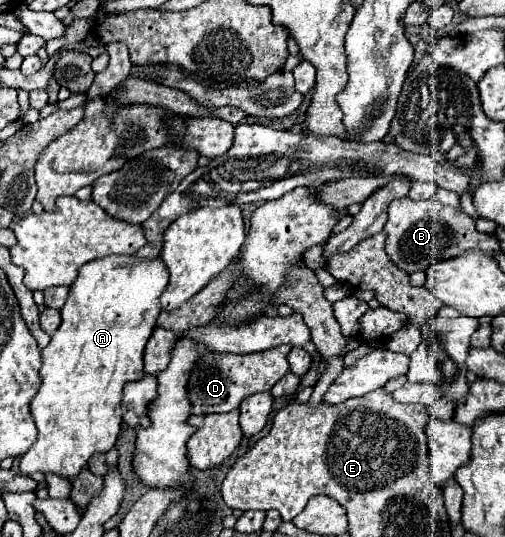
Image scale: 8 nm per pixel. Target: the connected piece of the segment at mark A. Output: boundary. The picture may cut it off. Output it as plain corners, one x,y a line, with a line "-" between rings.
110,255
110,257
102,257
102,259
96,259
96,261
90,261
86,265
82,265
78,269
78,277
76,281
70,285
70,293
68,293
68,299
66,303
62,305
60,309
60,315
62,315
62,323
60,327
56,329
56,333
50,337
50,343
48,347
42,351
42,385
40,385
40,393
34,397
32,401
32,417
34,417
34,423
36,423
36,429
38,429
38,437
36,437
36,443
26,451
26,455
20,459
20,471
22,475
30,475
32,471
42,471
42,473
56,473
60,477
78,477
80,469
88,465
88,459
94,455
94,453
106,453
114,447
116,439
118,439
118,433
121,431
122,417
125,413
125,409
121,406
122,399
122,387
130,381
140,381
144,371
142,371
142,355
144,355
144,347
148,343
148,337
152,335
152,331
156,329
156,317
160,313
160,295
164,293
168,285
168,269
162,261
162,257
154,257
154,259
140,259
140,257
128,257
128,255

